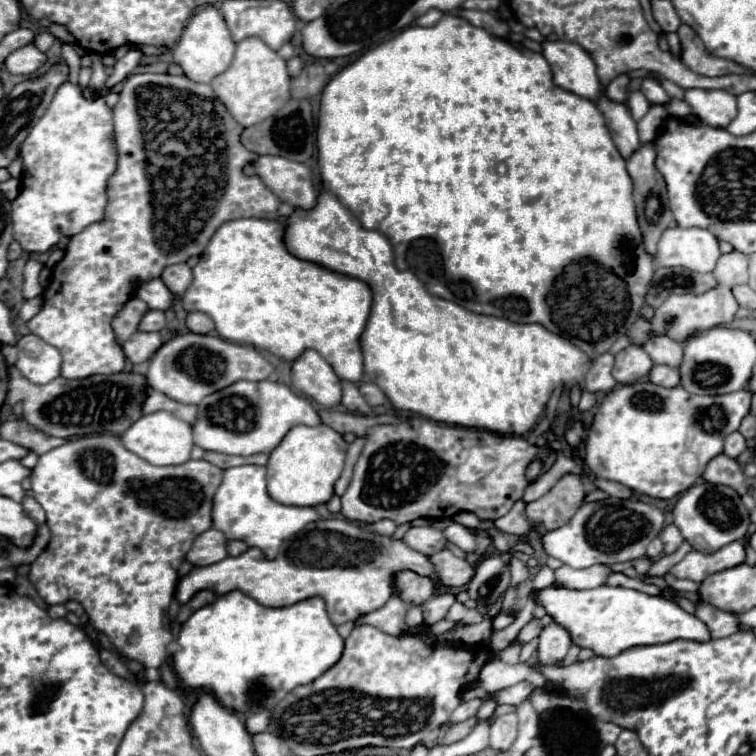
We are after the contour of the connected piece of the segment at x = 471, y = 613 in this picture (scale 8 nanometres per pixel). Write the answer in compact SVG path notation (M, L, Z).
M453 603L445 619L459 623L459 625L473 625L473 623L479 623L483 617L477 609L467 609L463 603Z

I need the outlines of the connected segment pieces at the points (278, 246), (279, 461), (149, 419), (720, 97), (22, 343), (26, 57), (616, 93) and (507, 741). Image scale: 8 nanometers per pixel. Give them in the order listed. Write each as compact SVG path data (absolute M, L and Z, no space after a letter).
M233 219L233 221L227 221L223 223L215 235L211 237L211 241L207 243L205 251L201 253L201 261L193 267L193 283L191 287L183 293L181 297L181 303L187 311L201 311L205 315L209 315L213 321L215 321L215 329L217 333L227 339L227 341L235 341L235 343L245 343L245 345L253 345L257 349L265 349L281 359L287 359L287 361L295 361L295 357L299 357L303 351L307 349L315 349L333 369L335 369L335 375L343 381L361 381L363 377L363 353L361 353L361 343L359 343L359 337L365 329L365 323L367 323L367 317L369 317L369 309L371 309L371 289L365 281L361 279L353 279L353 277L347 277L343 273L335 273L331 269L325 269L317 263L311 263L311 261L303 261L303 259L297 259L293 257L287 247L285 247L285 223L281 221L267 221L267 219Z
M329 425L293 427L269 455L267 463L269 497L283 505L299 505L299 507L317 507L327 503L335 495L333 487L343 471L345 453L347 443Z
M155 411L149 415L143 415L139 421L135 421L123 435L121 435L123 447L133 451L135 455L143 457L145 461L153 465L179 465L189 459L193 449L193 429L185 421L177 419L175 415L167 411Z
M692 88L685 91L684 99L703 125L725 129L737 117L737 97L727 91Z
M33 333L23 335L17 341L17 351L19 355L15 367L31 383L47 383L59 377L61 353L53 345L45 343L41 337Z
M33 43L25 45L17 51L13 51L5 59L5 67L15 75L33 75L43 63L47 61L47 55L41 53Z
M619 75L617 79L613 79L609 85L607 85L607 97L613 99L613 101L619 101L619 103L625 103L627 101L627 85L629 85L629 75Z
M507 713L501 715L493 721L491 725L491 735L489 735L489 745L497 751L505 751L513 745L517 737L517 713Z

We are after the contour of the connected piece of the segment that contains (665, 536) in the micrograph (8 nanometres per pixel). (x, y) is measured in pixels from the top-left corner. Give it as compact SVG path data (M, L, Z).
M667 525L663 531L661 531L661 541L665 545L663 553L665 555L671 555L673 551L679 549L679 545L683 543L683 535L679 533L679 529L675 525Z

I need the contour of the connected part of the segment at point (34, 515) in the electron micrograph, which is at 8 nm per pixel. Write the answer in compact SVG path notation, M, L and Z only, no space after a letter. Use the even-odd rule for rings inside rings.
M25 497L21 505L23 505L25 513L27 513L31 519L35 519L37 523L45 523L45 511L43 511L43 507L41 507L33 497Z

